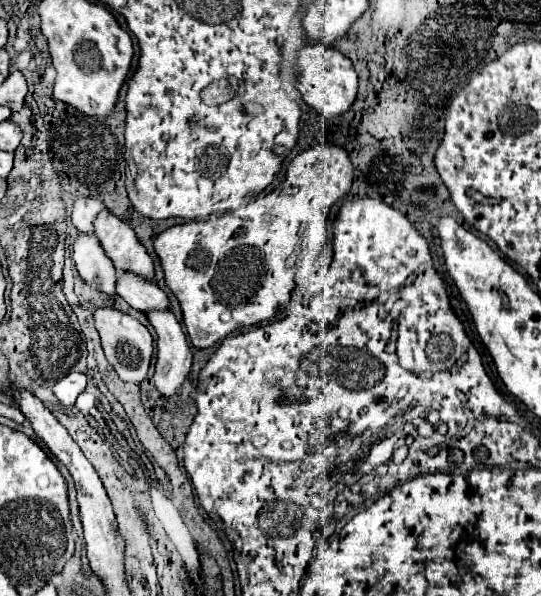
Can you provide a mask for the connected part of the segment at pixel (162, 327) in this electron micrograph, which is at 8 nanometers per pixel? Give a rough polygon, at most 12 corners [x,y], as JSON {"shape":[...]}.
{"shape":[[172,310],[146,316],[158,336],[154,384],[170,398],[192,352]]}

